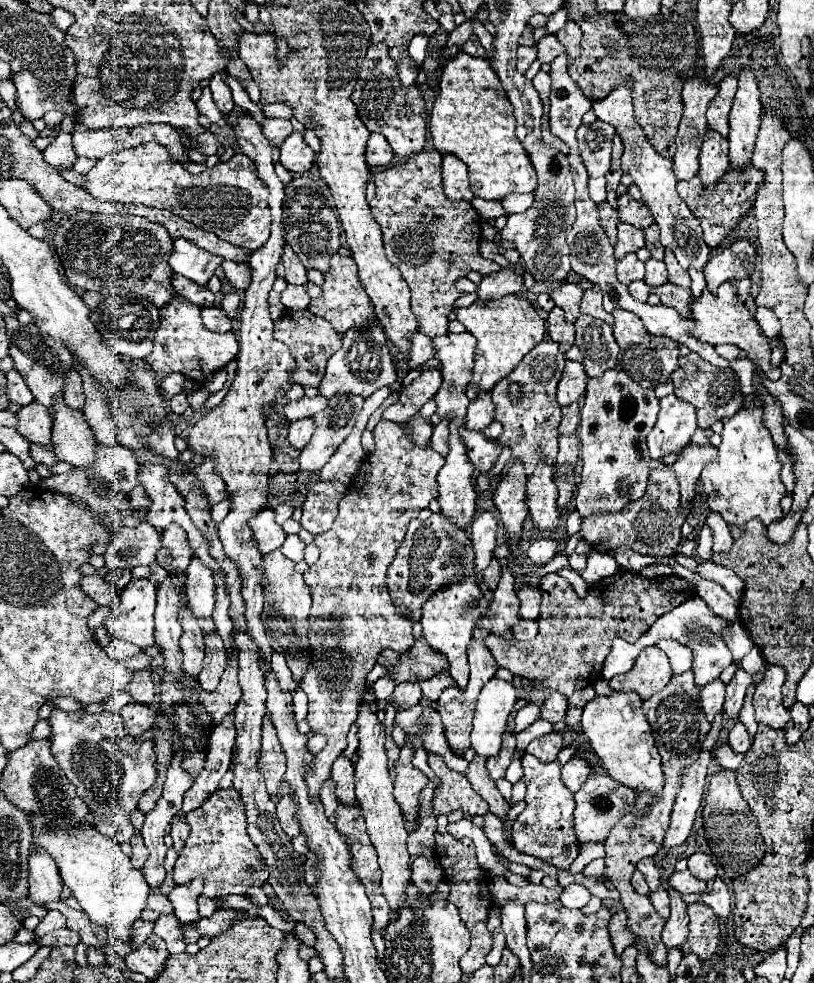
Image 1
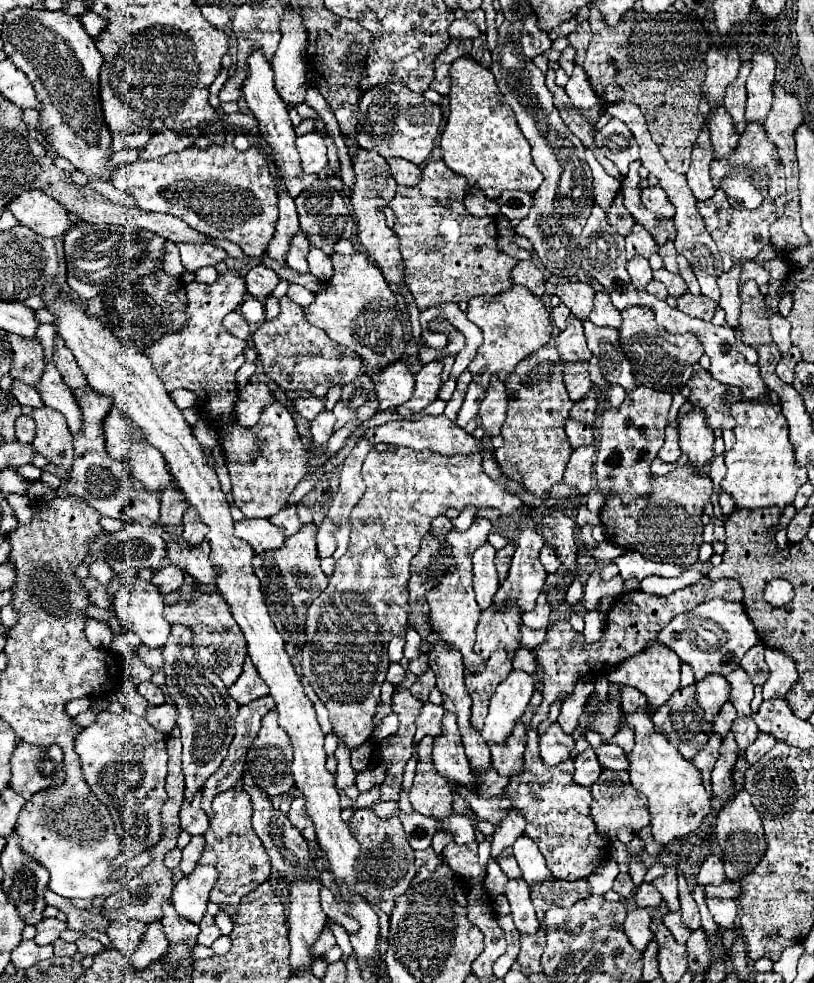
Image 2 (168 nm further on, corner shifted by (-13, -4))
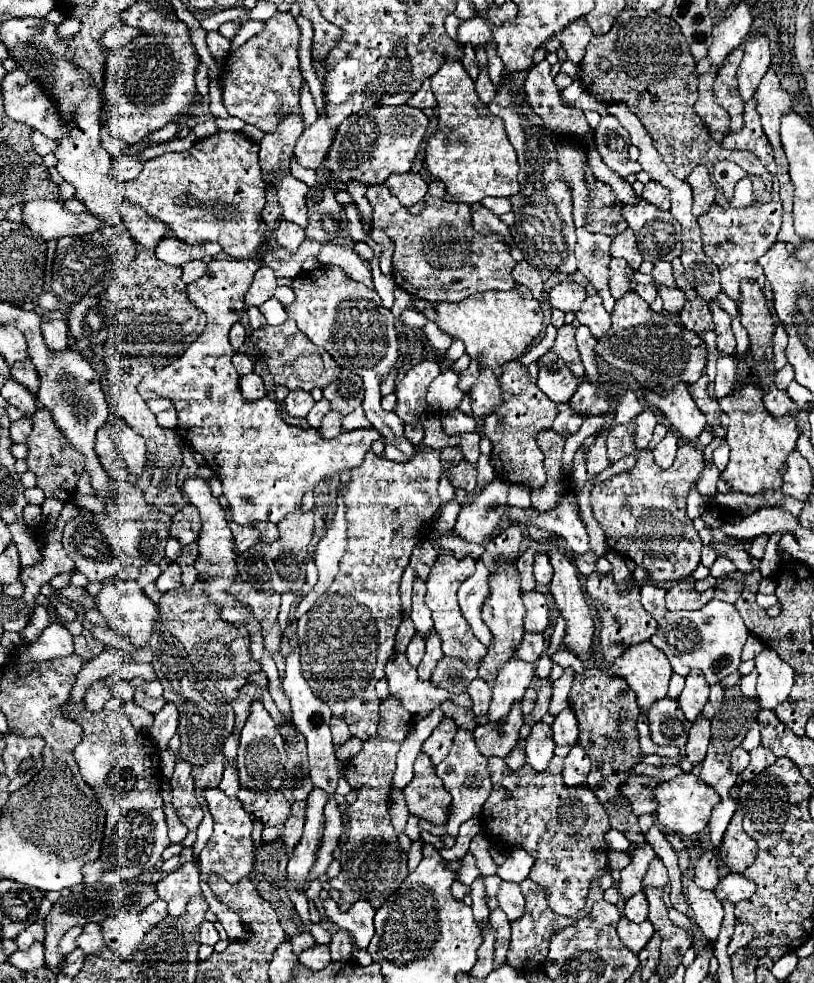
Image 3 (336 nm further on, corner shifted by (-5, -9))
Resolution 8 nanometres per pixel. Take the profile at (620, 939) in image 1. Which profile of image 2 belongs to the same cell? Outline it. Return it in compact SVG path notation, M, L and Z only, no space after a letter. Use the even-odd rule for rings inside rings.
M635 908L625 918L625 934L637 952L643 952L647 944L653 940L653 932L649 924L651 924L651 916L645 908Z

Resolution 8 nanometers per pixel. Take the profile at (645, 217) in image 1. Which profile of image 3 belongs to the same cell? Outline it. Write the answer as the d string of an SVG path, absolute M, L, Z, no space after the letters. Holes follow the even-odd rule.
M649 181L643 189L643 195L641 195L645 201L661 207L663 211L669 211L669 193L663 185L659 185L657 181Z

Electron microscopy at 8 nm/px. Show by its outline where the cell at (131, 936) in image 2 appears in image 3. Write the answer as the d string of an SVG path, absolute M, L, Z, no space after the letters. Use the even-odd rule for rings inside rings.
M97 923L85 925L85 927L83 927L83 933L77 937L77 947L83 949L83 953L87 953L87 955L99 953L99 949L105 947L101 927L99 927Z

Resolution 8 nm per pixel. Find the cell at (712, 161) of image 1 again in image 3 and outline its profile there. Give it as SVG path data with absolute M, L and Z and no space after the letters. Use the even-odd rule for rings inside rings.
M711 65L707 73L701 73L699 75L699 99L695 103L695 109L697 109L697 115L703 119L703 123L707 125L709 131L715 131L715 133L725 133L729 131L729 113L723 111L717 103L715 103L715 97L713 97L713 81L715 81L715 75L717 75L717 69Z

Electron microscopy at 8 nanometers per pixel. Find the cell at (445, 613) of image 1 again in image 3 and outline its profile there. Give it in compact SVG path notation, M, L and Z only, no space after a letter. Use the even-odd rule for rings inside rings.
M441 553L437 557L437 563L433 565L431 569L431 575L427 579L427 595L425 595L425 603L427 607L433 611L433 623L435 623L435 629L437 633L441 635L443 639L443 655L449 655L449 657L459 657L463 659L465 663L471 663L471 665L477 665L483 657L485 657L485 647L479 645L479 639L473 635L471 627L467 625L467 621L463 619L461 615L461 609L459 609L459 603L457 603L457 589L459 585L471 577L471 573L475 571L475 561L471 557L465 557L465 559L457 559L453 557L451 553Z

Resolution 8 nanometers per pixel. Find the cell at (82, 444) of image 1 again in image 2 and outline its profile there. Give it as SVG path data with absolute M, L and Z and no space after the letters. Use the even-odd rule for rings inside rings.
M47 324L47 352L45 352L45 374L41 378L41 384L39 384L39 394L41 394L41 400L53 408L53 410L59 410L65 418L67 418L67 426L69 430L73 432L73 436L79 434L79 428L81 428L81 408L73 396L73 392L63 384L63 378L59 376L51 356L53 356L53 342L55 342L55 326L53 324Z

